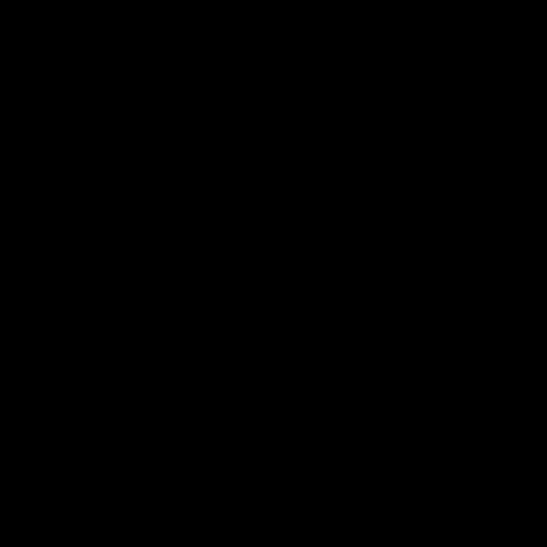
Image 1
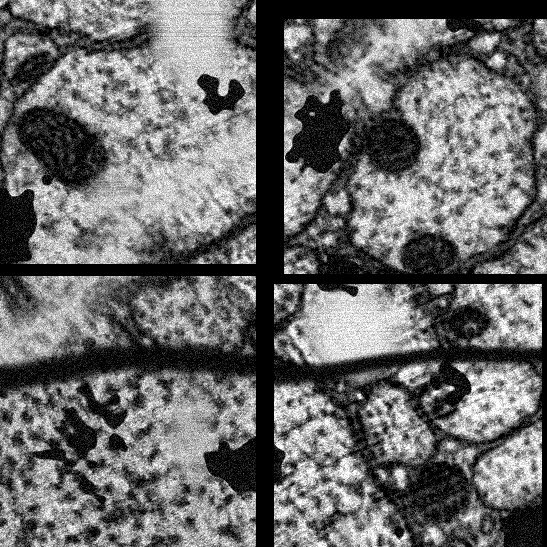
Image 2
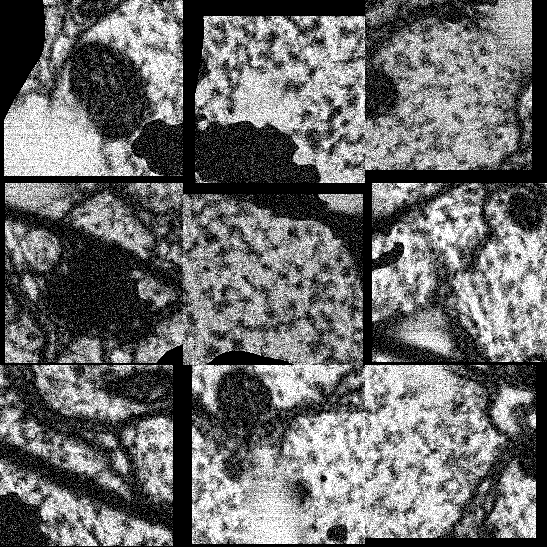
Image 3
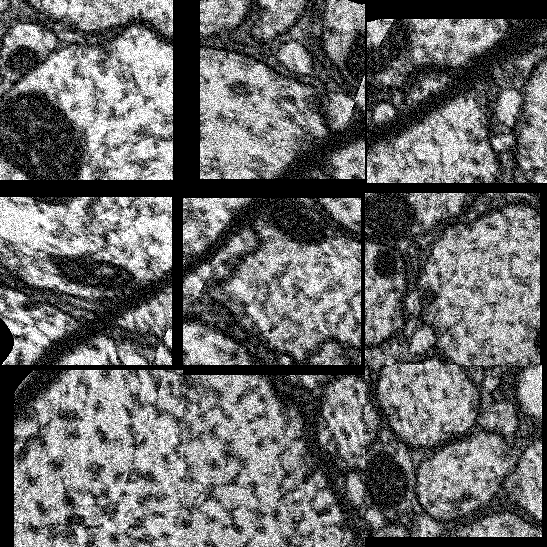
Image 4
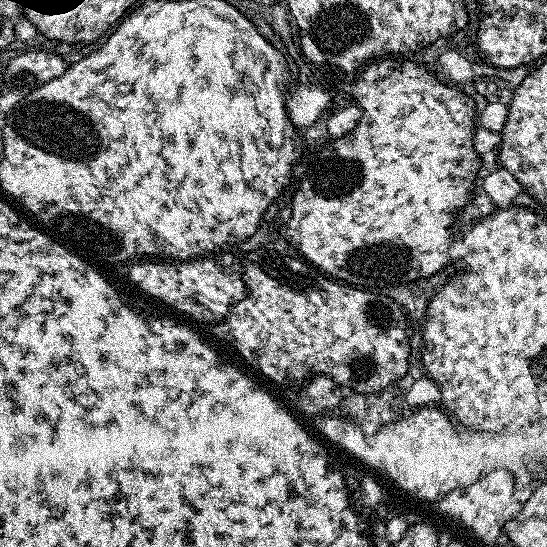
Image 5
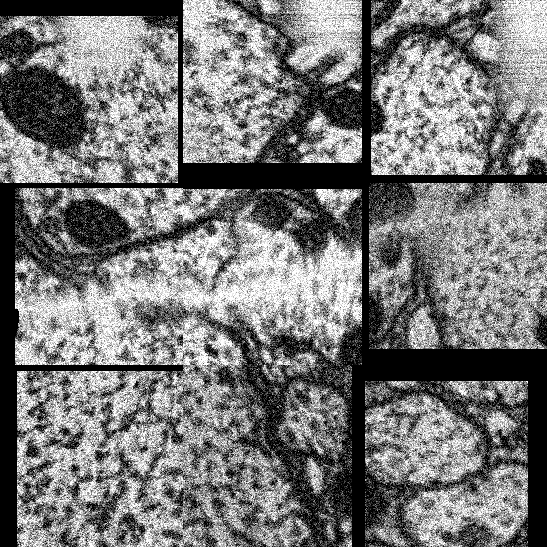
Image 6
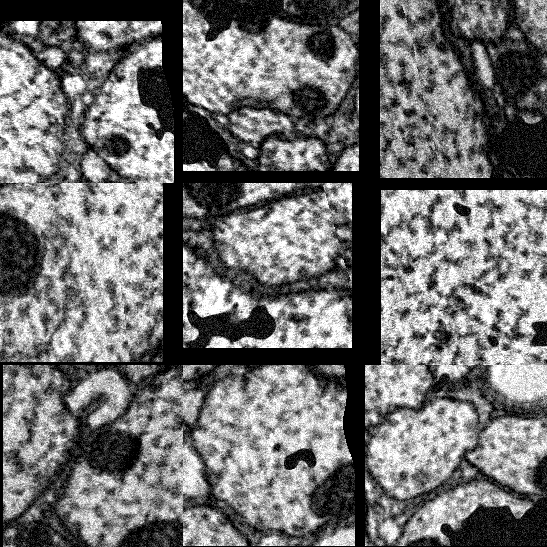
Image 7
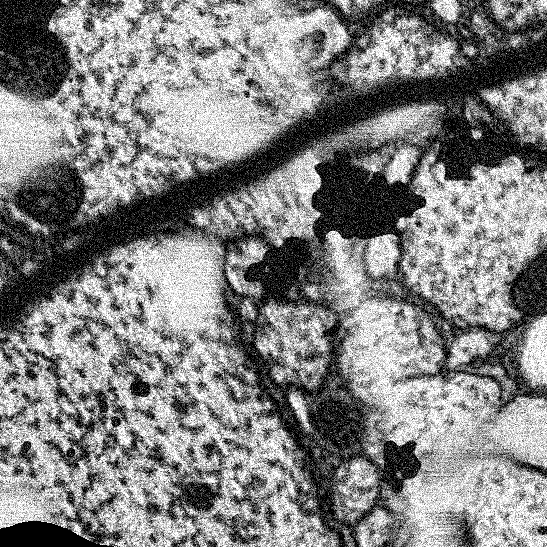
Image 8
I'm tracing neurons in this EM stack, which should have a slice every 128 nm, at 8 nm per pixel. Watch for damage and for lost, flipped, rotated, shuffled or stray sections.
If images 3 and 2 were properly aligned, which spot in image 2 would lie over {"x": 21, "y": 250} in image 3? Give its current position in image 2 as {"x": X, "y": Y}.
{"x": 387, "y": 431}

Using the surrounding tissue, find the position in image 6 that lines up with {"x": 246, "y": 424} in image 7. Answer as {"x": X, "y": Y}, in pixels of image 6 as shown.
{"x": 481, "y": 263}

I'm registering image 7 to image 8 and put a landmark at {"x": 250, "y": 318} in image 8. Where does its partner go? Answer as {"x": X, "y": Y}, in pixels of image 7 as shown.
{"x": 246, "y": 146}

